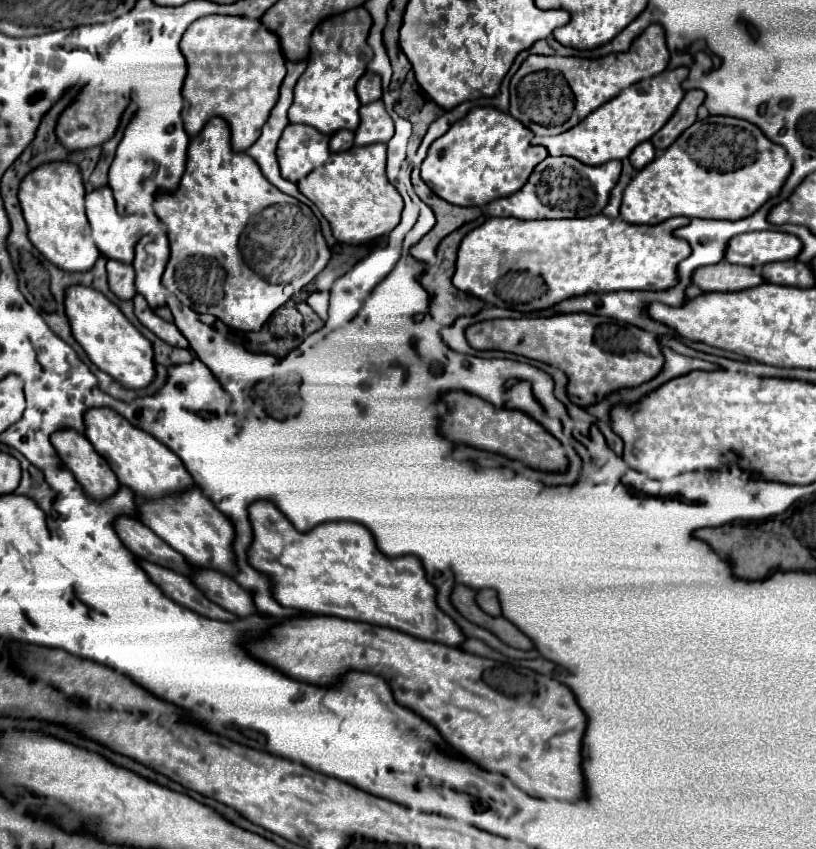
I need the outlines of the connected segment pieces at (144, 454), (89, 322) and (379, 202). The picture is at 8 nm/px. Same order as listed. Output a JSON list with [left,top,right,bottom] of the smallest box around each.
[[84,407,194,499],[64,285,154,387],[298,143,404,245]]

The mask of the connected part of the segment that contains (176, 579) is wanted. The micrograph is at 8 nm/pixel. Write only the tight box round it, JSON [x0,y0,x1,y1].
[136,559,236,621]

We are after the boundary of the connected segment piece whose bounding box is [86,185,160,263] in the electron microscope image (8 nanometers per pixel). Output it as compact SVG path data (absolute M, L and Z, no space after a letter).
M108 185L98 187L98 189L94 189L86 195L86 215L88 215L88 221L90 221L92 239L98 247L98 251L104 257L116 259L116 261L122 261L122 263L132 263L134 245L138 243L138 239L144 237L150 231L156 231L156 227L160 225L160 221L156 219L154 213L150 213L150 219L142 219L138 215L120 215L116 211L116 201L114 201L112 189Z

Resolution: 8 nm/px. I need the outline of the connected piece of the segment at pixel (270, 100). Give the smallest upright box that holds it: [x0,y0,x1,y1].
[180,15,286,151]

